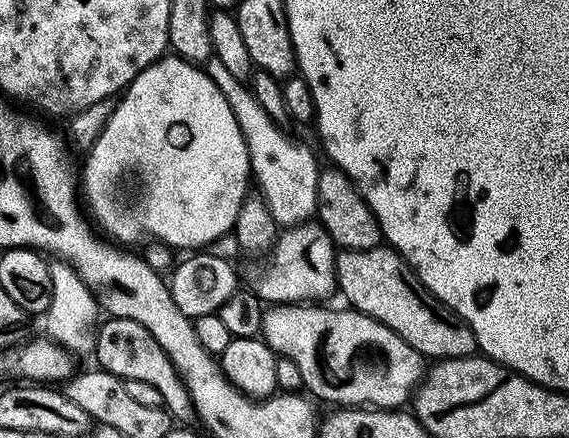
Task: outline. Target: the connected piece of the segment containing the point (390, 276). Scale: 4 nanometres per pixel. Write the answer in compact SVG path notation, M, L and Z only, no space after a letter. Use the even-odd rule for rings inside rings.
M388 244L366 250L341 250L337 255L337 290L349 301L346 303L352 309L391 328L391 332L407 340L407 344L411 344L411 348L415 348L415 352L419 352L426 359L471 358L478 353L475 332L471 332L471 328L454 310L445 306L423 285L403 255Z

